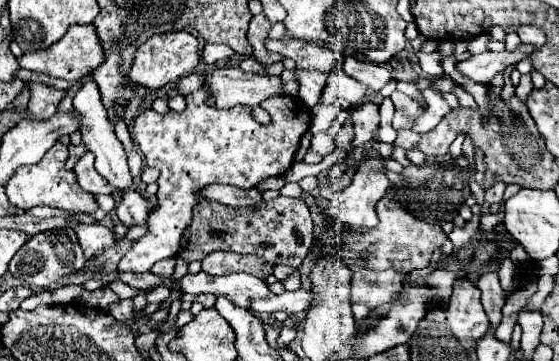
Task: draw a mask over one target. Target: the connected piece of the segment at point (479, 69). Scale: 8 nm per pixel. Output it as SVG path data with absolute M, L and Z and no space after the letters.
M519 44L519 48L513 50L513 52L509 52L509 50L503 50L503 52L481 52L477 56L467 58L465 62L459 62L457 70L463 72L467 78L471 78L475 82L489 84L495 78L495 74L503 72L505 66L525 60L533 50L535 48L531 44Z

